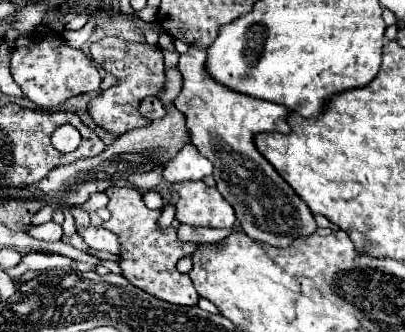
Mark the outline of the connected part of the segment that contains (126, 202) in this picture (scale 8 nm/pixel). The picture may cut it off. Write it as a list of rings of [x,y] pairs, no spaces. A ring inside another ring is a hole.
[[[111,186],[105,190],[105,194],[109,196],[107,208],[111,212],[111,220],[103,222],[103,226],[119,236],[123,276],[137,288],[165,302],[185,304],[185,306],[197,304],[199,296],[195,292],[191,278],[187,274],[177,272],[175,268],[179,258],[191,256],[193,250],[197,250],[197,244],[189,244],[189,242],[185,244],[177,240],[177,230],[173,226],[161,228],[157,224],[161,218],[161,210],[147,208],[139,190],[135,190],[133,186]]]

